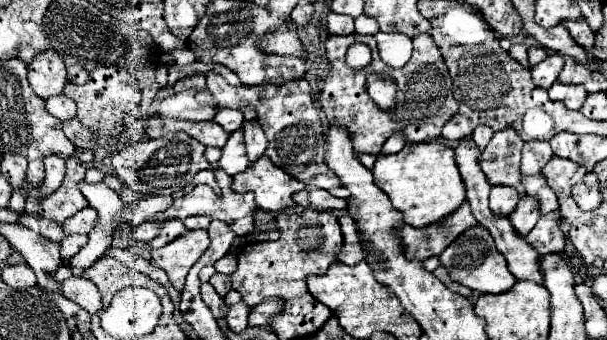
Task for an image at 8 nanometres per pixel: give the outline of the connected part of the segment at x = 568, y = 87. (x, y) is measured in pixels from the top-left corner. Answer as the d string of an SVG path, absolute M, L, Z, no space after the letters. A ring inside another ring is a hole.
M555 82L555 84L549 88L549 98L563 102L569 110L581 110L581 106L583 106L583 102L585 102L585 98L587 98L587 92L585 92L585 88L581 88L581 86Z

